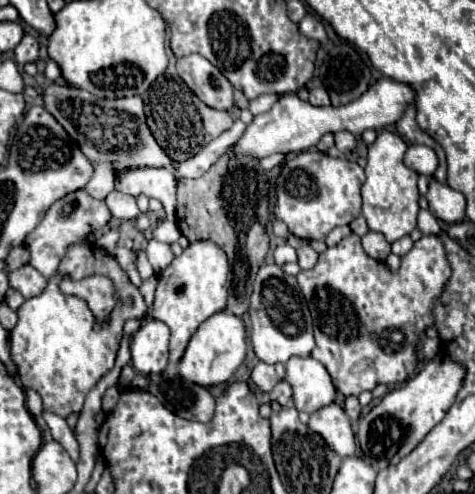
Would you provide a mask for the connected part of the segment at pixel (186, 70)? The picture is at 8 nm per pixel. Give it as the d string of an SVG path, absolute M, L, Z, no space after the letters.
M201 54L177 58L177 74L209 108L231 110L235 106L231 82Z

